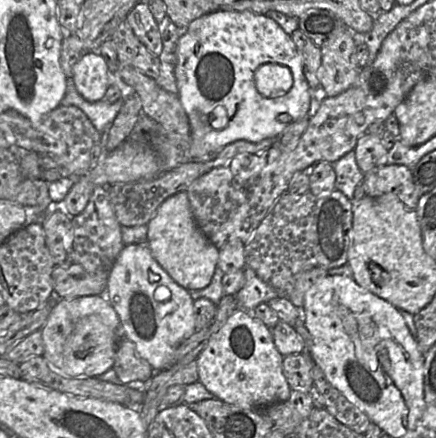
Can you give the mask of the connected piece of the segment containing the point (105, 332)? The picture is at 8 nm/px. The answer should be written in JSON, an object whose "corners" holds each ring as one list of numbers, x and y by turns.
{"corners":[[90,295,72,299,58,298,42,328,43,357,64,376,98,377,113,368,118,342,124,337,119,316,104,296]]}

